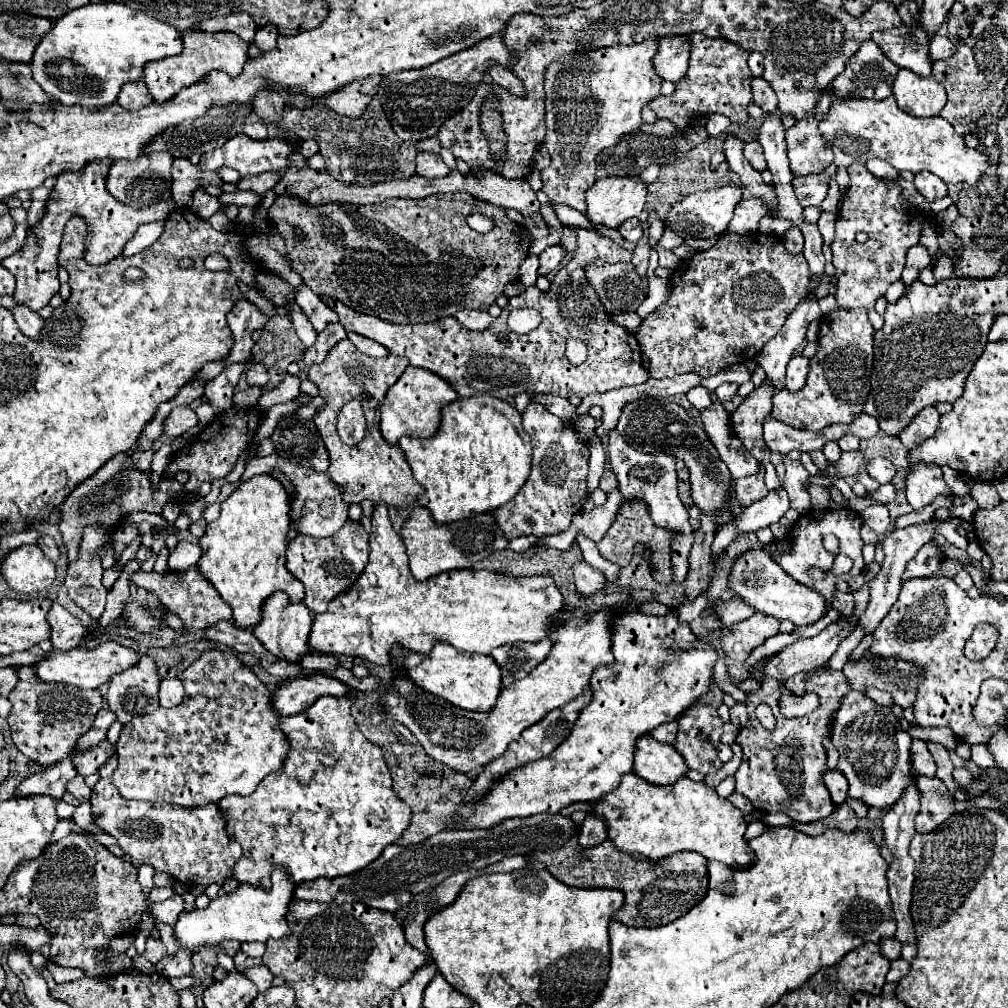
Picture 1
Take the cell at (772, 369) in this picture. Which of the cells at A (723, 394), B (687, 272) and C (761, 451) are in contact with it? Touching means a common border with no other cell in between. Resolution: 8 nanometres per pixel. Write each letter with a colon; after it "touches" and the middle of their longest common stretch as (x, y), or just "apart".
A: apart
B: touches (781, 328)
C: touches (770, 386)

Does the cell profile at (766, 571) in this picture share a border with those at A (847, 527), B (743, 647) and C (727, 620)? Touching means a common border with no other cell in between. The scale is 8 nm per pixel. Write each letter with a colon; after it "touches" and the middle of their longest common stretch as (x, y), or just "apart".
A: touches (802, 583)
B: touches (768, 614)
C: touches (745, 602)

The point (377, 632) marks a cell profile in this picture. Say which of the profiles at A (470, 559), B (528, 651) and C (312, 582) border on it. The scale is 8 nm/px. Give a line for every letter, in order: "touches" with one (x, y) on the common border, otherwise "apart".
A: touches (431, 576)
B: touches (519, 641)
C: touches (355, 580)

